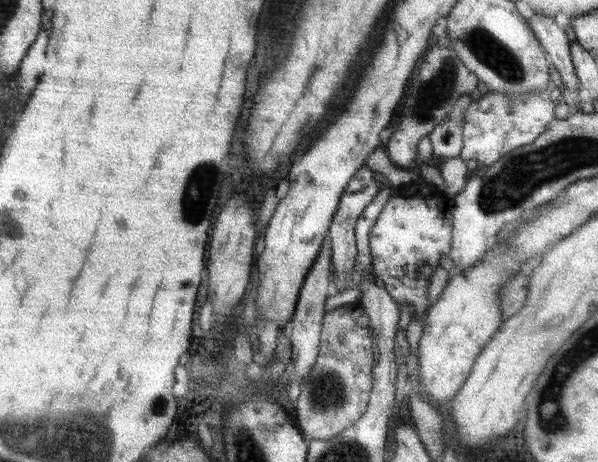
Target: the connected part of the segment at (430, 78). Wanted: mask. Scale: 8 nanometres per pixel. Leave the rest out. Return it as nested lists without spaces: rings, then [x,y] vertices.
[[[433,46],[427,54],[423,64],[417,66],[417,74],[413,76],[413,84],[409,84],[409,96],[405,98],[405,104],[401,106],[401,120],[397,122],[397,132],[393,136],[393,140],[387,144],[389,148],[389,156],[405,170],[413,170],[415,168],[415,150],[421,138],[429,138],[431,130],[435,124],[443,122],[443,118],[447,116],[447,112],[451,110],[453,102],[457,98],[461,98],[463,94],[471,96],[471,92],[477,88],[479,78],[469,72],[469,68],[463,64],[463,60],[459,58],[459,54],[455,52],[453,46]]]

